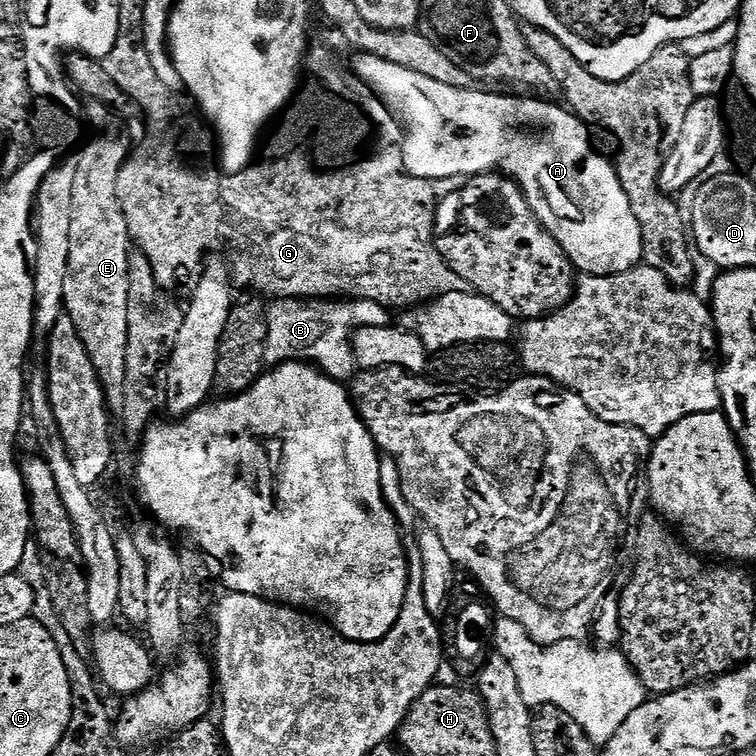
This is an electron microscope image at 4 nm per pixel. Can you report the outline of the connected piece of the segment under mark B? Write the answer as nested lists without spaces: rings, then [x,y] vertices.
[[[332,298],[277,299],[267,305],[266,311],[268,314],[268,355],[273,365],[303,362],[319,368],[331,380],[341,382],[348,382],[348,379],[351,381],[357,375],[355,372],[358,372],[356,353],[352,350],[354,333],[361,328],[386,328],[390,324],[390,320],[388,320],[389,309],[369,300],[344,298],[337,302]]]

